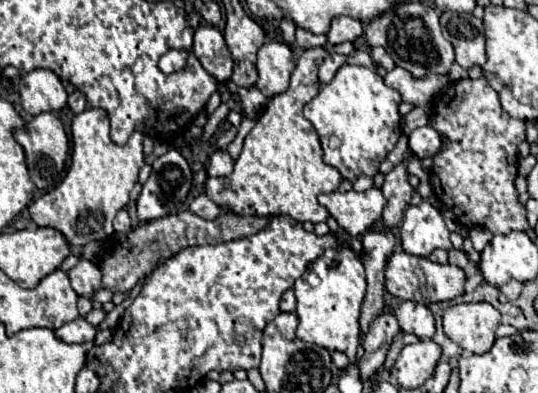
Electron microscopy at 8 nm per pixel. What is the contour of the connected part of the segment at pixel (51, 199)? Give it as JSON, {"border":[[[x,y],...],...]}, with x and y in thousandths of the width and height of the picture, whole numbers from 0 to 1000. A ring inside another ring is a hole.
{"border":[[[160,277],[156,288],[141,293],[134,303],[134,415],[130,430],[123,440],[123,450],[115,455],[115,466],[108,476],[100,476],[93,491],[71,501],[67,511],[59,511],[59,522],[52,527],[56,557],[71,573],[71,578],[100,578],[108,583],[130,628],[156,628],[171,613],[190,613],[201,608],[212,583],[208,583],[208,562],[216,552],[216,542],[234,527],[238,506],[242,506],[242,486],[249,476],[249,466],[257,461],[257,435],[268,420],[268,389],[264,389],[264,354],[268,338],[253,333],[234,369],[212,369],[204,354],[204,308],[193,277]]]}

